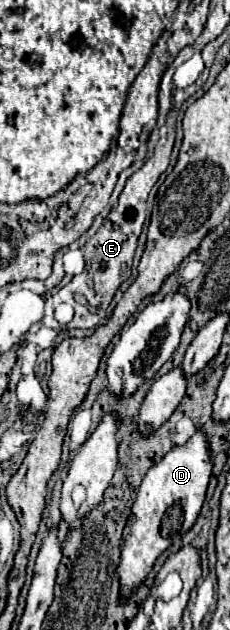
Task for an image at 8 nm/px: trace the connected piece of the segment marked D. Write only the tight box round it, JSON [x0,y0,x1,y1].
[117,433,211,601]

